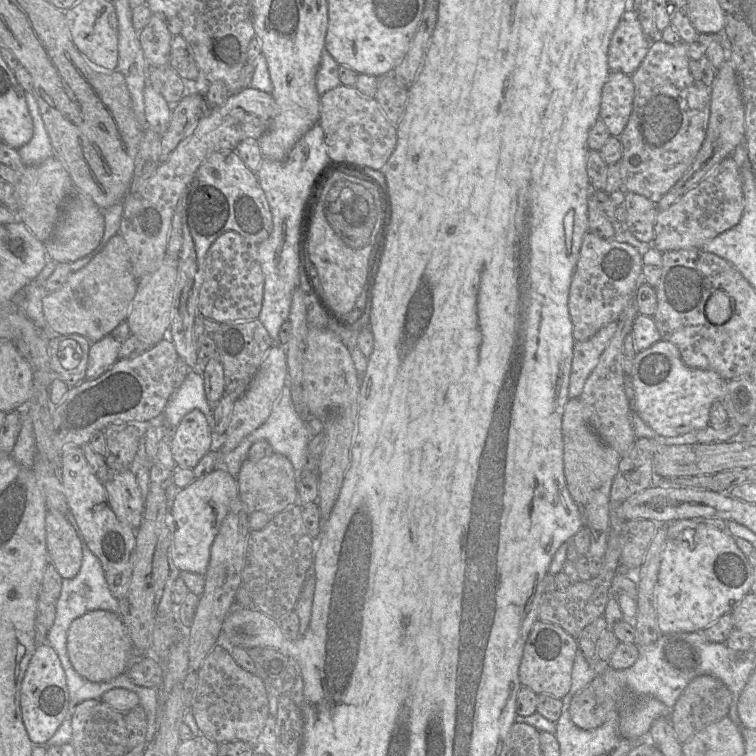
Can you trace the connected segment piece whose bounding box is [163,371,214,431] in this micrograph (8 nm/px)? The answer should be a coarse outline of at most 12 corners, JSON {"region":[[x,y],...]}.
{"region":[[189,371],[163,411],[173,431],[193,409],[205,415],[212,431],[213,406],[203,376]]}

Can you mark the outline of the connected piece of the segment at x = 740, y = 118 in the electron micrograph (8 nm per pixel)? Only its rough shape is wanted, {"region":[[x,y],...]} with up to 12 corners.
{"region":[[726,59],[711,87],[702,146],[660,198],[665,209],[745,142],[743,98]]}

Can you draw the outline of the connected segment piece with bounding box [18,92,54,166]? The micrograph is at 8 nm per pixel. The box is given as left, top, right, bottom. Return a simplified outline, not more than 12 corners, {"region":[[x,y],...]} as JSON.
{"region":[[25,92],[33,119],[32,139],[18,151],[34,166],[54,150],[34,93]]}

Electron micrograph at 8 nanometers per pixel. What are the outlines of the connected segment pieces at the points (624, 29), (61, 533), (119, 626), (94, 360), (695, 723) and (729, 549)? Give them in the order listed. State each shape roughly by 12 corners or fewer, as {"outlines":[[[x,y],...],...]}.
{"outlines":[[[633,10],[611,36],[608,67],[631,76],[651,40]],[[66,515],[45,517],[49,562],[63,579],[82,565],[82,548]],[[94,610],[67,635],[75,671],[107,682],[134,653],[118,613]],[[109,334],[91,343],[87,380],[119,359],[123,341]],[[701,675],[683,690],[670,721],[681,744],[729,713],[731,692]],[[666,524],[662,634],[701,632],[750,592],[735,538]]]}

